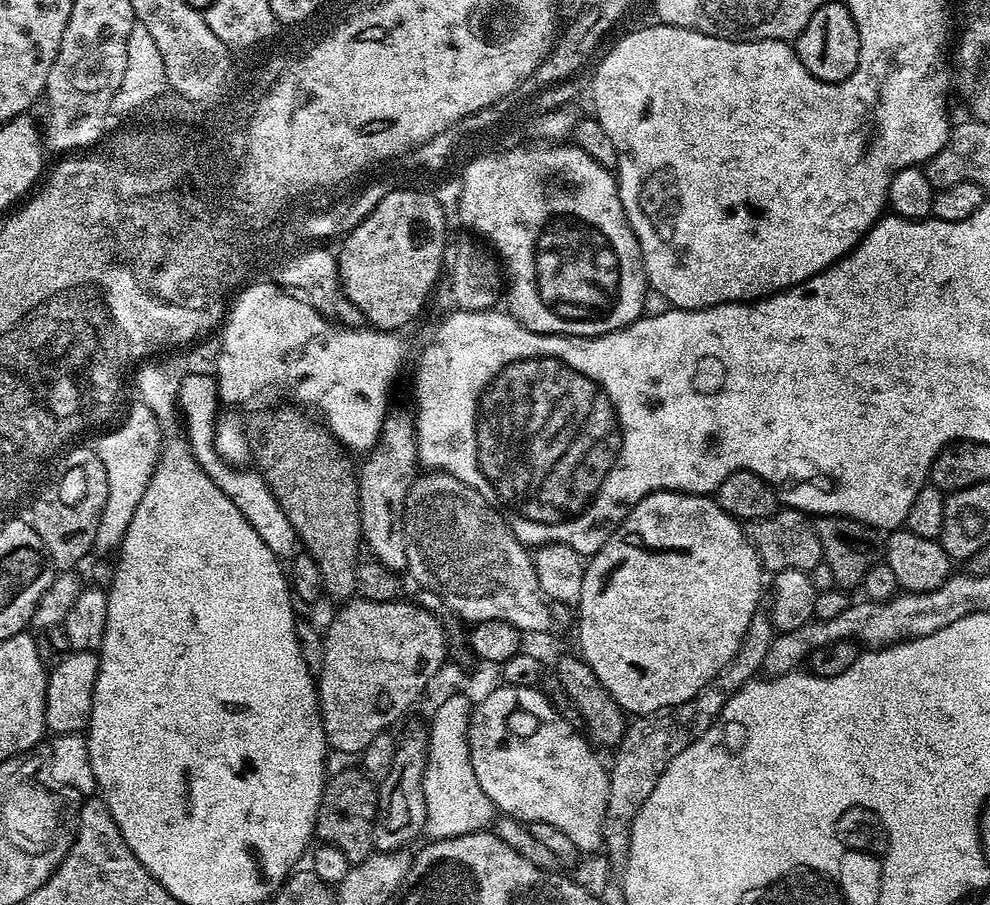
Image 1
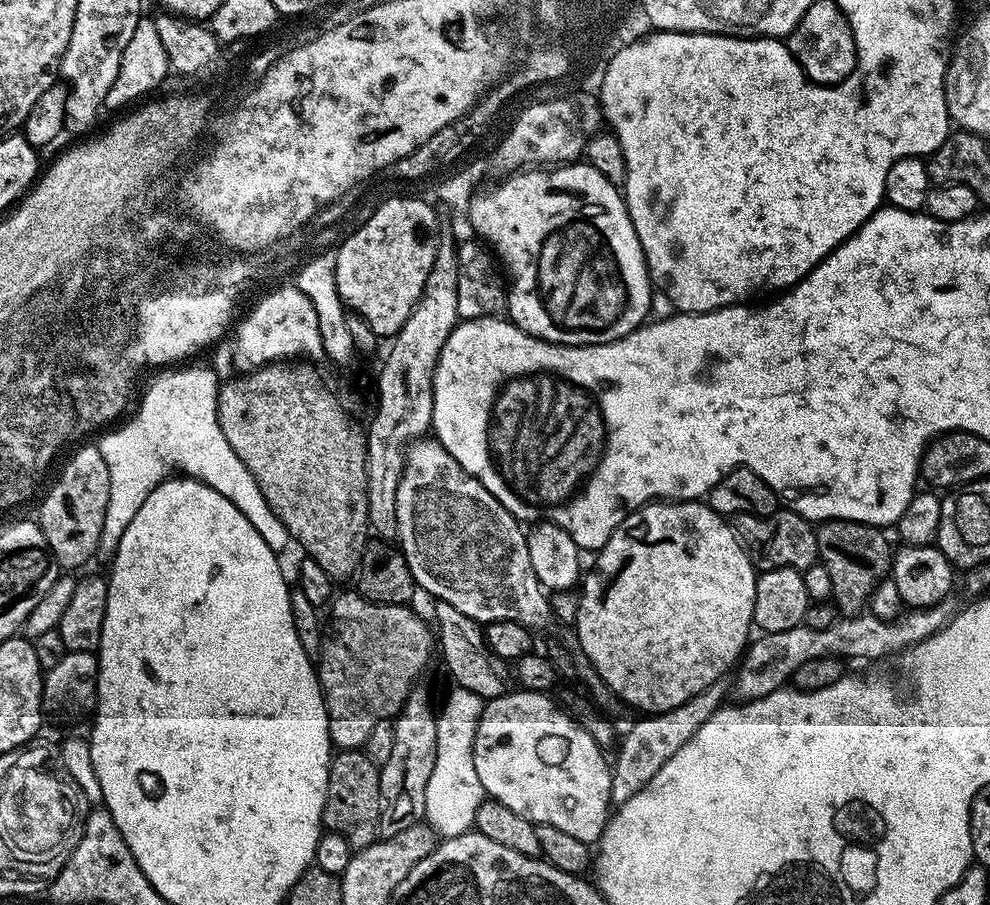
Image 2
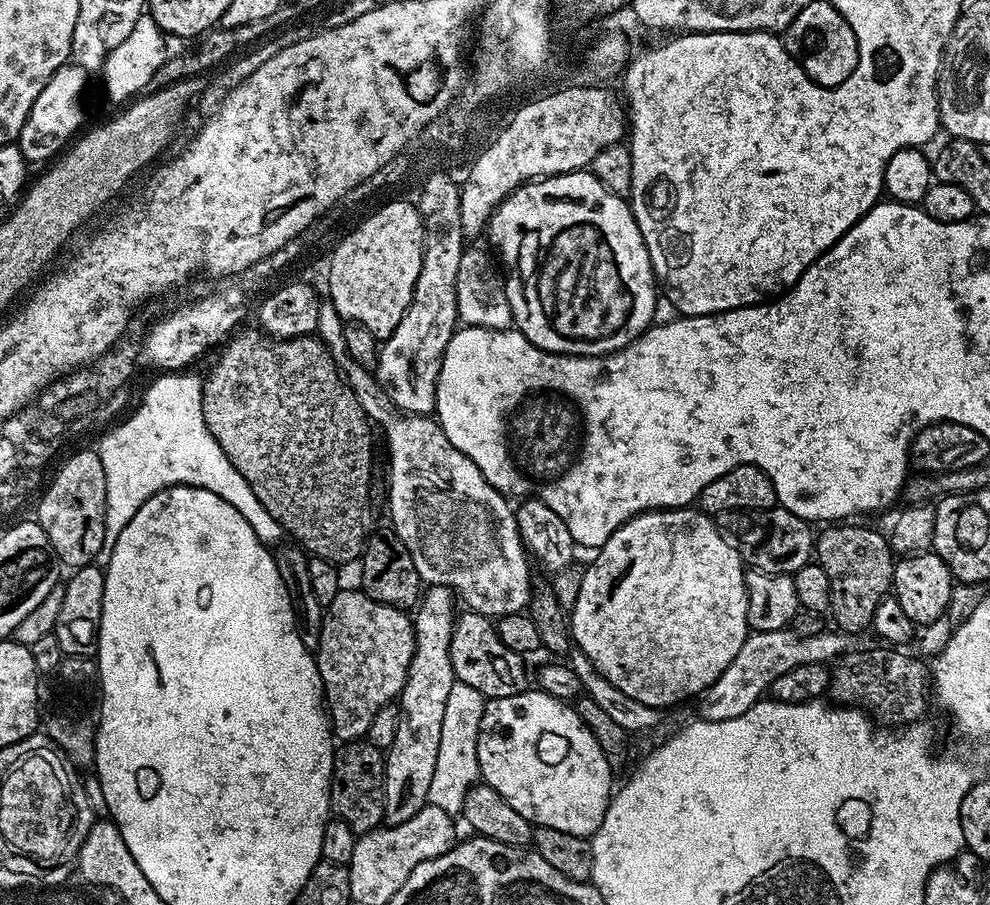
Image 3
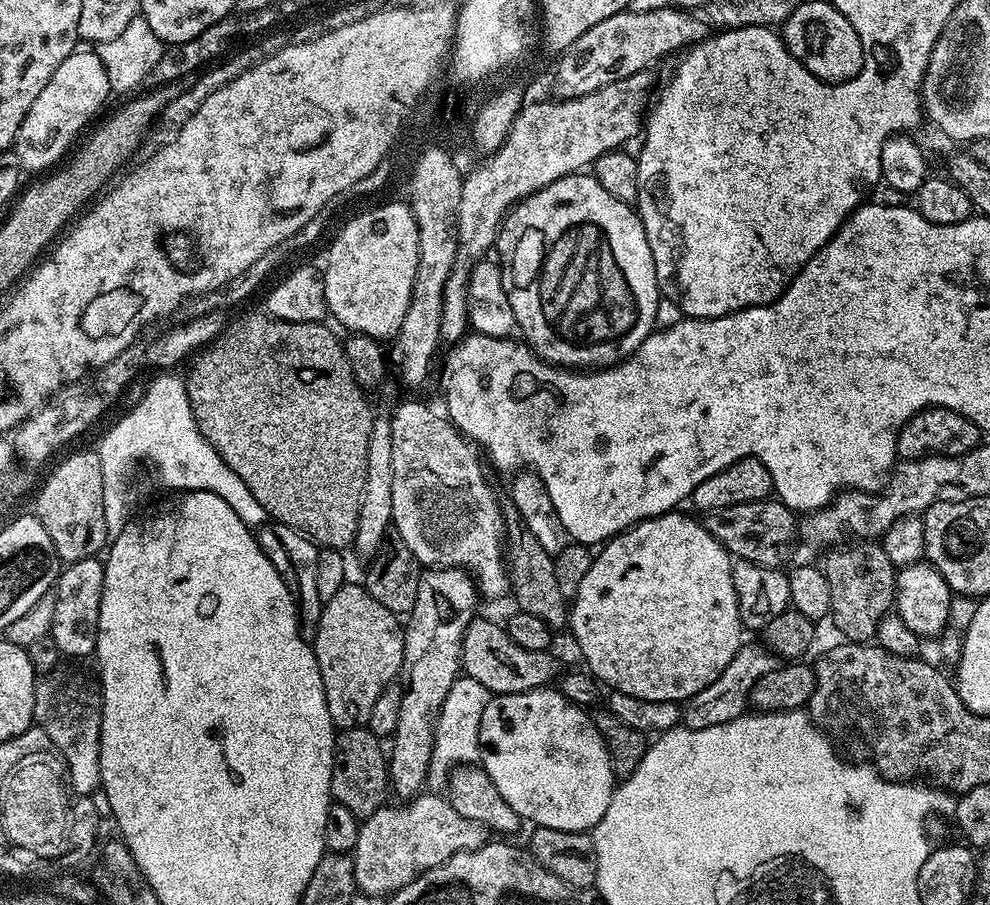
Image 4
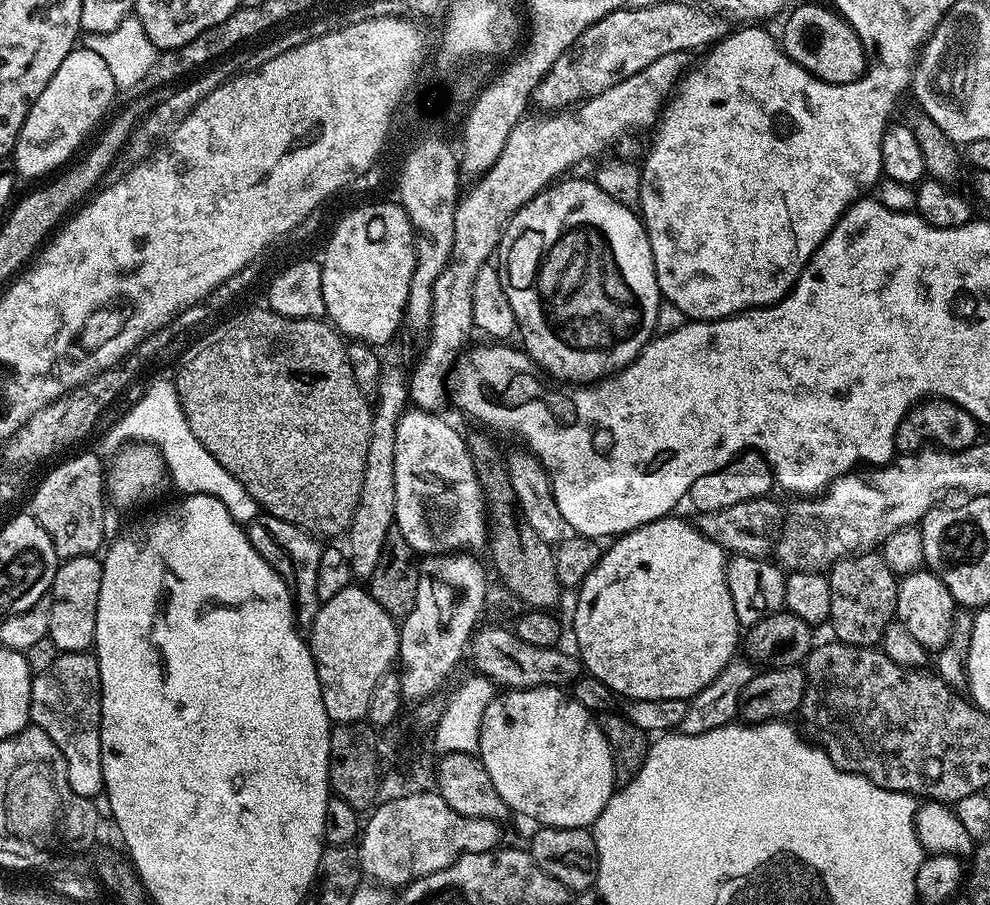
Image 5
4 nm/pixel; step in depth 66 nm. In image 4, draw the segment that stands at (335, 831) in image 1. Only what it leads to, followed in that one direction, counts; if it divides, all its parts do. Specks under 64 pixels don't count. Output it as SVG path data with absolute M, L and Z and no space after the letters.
M367 727L349 728L341 731L336 738L335 752L332 755L331 797L333 801L346 806L358 819L363 820L379 809L385 800L389 774L387 757L380 746L379 737Z

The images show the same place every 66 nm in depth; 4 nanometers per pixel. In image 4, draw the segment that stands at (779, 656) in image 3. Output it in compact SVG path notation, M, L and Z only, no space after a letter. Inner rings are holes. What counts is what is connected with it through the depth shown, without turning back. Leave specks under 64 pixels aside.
M745 643L734 654L730 666L722 670L722 674L706 690L702 690L697 696L693 696L682 708L683 727L702 730L710 726L722 726L731 720L737 720L745 715L749 707L748 695L754 690L758 678L770 674L778 666L777 657L768 651L767 647L759 643ZM760 647L760 648L759 648Z

